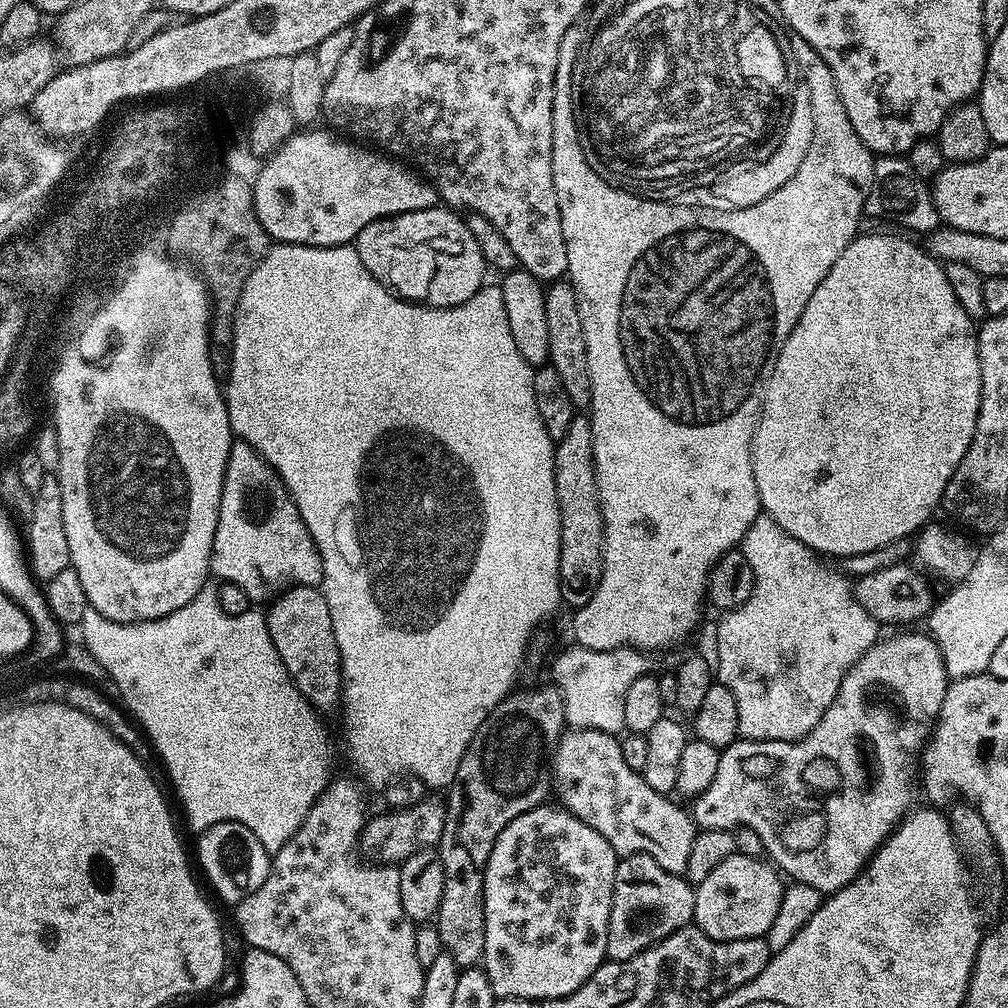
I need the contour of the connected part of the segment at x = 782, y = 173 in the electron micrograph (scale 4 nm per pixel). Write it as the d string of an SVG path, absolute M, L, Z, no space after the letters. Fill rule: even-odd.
M797 83L792 91L792 108L787 120L783 121L784 137L778 150L767 153L763 158L751 162L732 162L719 173L717 180L713 179L707 188L697 188L694 196L705 208L730 210L758 206L758 202L770 198L774 190L782 190L794 174L798 174L798 166L802 166L806 158L806 150L810 150L810 142L814 142L814 113L810 111L810 89L804 83ZM724 172L724 173L723 173Z

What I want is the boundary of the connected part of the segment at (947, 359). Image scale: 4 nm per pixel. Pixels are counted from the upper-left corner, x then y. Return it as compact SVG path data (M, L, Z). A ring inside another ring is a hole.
M872 232L869 236L860 234L851 240L846 250L842 250L838 262L830 266L826 278L818 282L818 290L810 294L806 310L802 310L794 330L790 330L776 365L764 384L760 419L756 421L756 433L752 435L752 469L763 515L774 518L786 534L794 534L798 542L825 557L866 554L866 550L878 550L878 546L919 533L933 519L932 511L941 507L946 482L950 482L958 462L962 462L974 438L982 394L982 370L976 345L978 328L966 310L962 310L958 298L954 298L954 289L946 279L944 264L921 245L920 248L914 241L891 236L888 232Z

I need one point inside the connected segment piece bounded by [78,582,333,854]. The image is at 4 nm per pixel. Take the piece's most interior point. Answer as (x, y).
(241, 744)

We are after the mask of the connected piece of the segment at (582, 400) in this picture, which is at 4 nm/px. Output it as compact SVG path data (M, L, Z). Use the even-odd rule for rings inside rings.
M567 279L551 281L547 285L546 327L550 334L550 367L558 370L558 378L562 378L562 386L566 386L566 394L570 394L570 402L578 410L584 410L592 403L592 383L590 382L590 366L586 358L586 334L582 334L582 318L578 310L578 298Z

